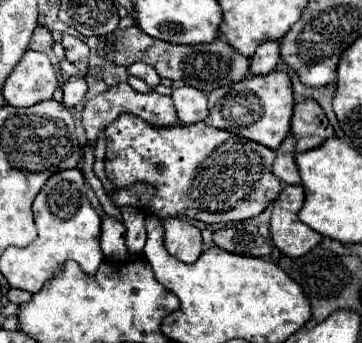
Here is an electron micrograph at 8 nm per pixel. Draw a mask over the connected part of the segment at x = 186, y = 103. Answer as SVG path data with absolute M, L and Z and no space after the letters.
M193 86L175 88L171 98L175 102L177 116L179 116L179 120L183 124L201 122L209 114L209 110L207 110L207 94L197 90L197 88L193 88Z

